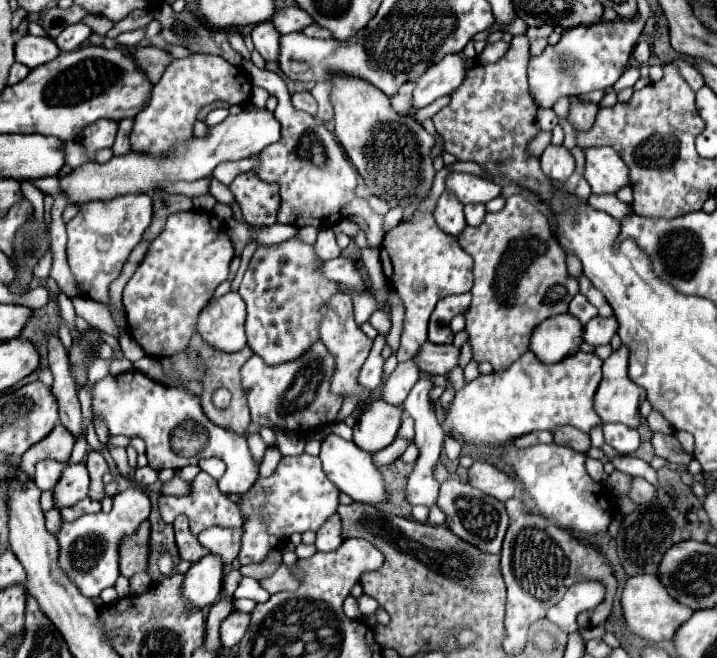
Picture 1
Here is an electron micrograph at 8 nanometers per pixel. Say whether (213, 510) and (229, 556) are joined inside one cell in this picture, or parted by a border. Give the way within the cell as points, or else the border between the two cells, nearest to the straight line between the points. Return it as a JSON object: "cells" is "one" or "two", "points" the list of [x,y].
{"cells":"two","points":[[198,536],[205,529],[214,526],[224,528],[242,528]]}

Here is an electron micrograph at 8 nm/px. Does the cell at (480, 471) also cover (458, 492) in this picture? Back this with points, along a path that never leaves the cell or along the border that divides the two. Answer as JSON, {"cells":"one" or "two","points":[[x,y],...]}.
{"cells":"two","points":[[468,482],[475,489],[504,502]]}

